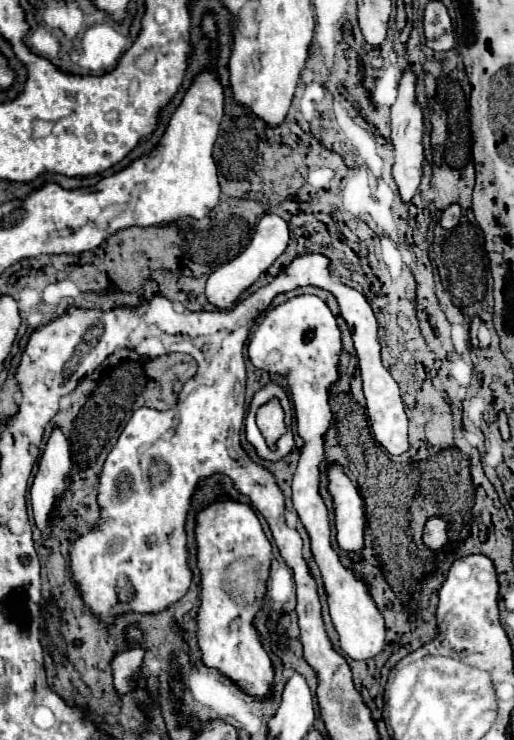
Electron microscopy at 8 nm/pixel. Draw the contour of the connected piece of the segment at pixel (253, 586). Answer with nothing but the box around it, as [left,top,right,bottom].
[196,499,274,695]

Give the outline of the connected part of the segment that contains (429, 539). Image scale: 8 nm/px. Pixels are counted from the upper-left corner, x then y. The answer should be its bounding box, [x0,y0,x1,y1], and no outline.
[424,517,446,549]

